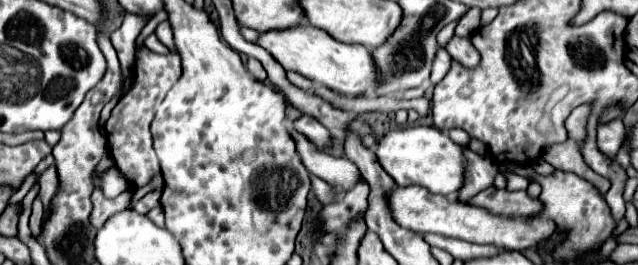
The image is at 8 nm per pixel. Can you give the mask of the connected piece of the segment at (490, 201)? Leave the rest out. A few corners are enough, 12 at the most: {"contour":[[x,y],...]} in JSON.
{"contour":[[488,187],[466,201],[492,215],[526,217],[542,203],[526,191]]}

